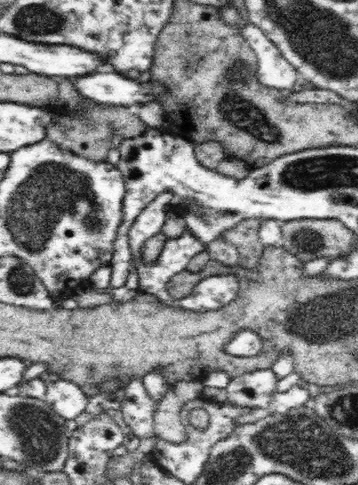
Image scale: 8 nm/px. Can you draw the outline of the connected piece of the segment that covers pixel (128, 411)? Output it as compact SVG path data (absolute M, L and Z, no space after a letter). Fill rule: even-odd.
M132 378L123 388L123 398L120 415L124 424L128 426L131 435L140 438L152 438L154 436L153 415L157 408L157 400L148 395L144 388L143 380Z

